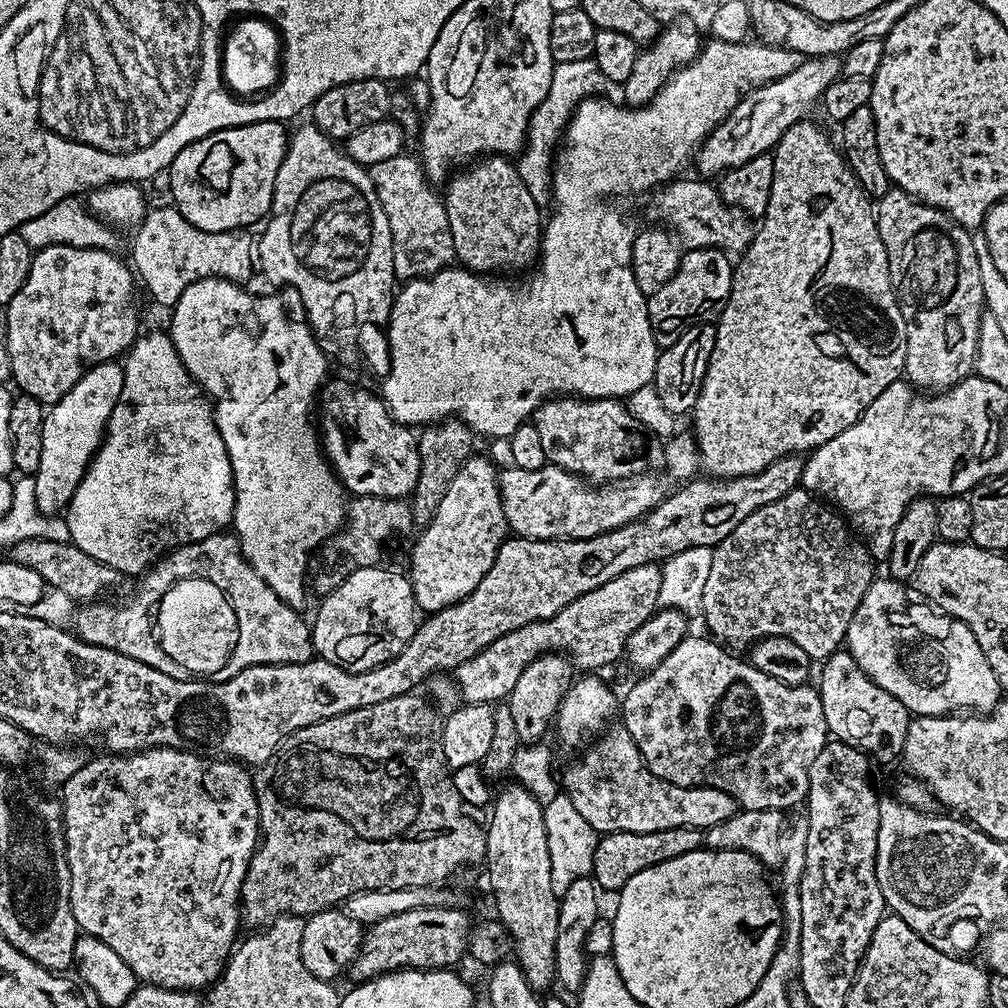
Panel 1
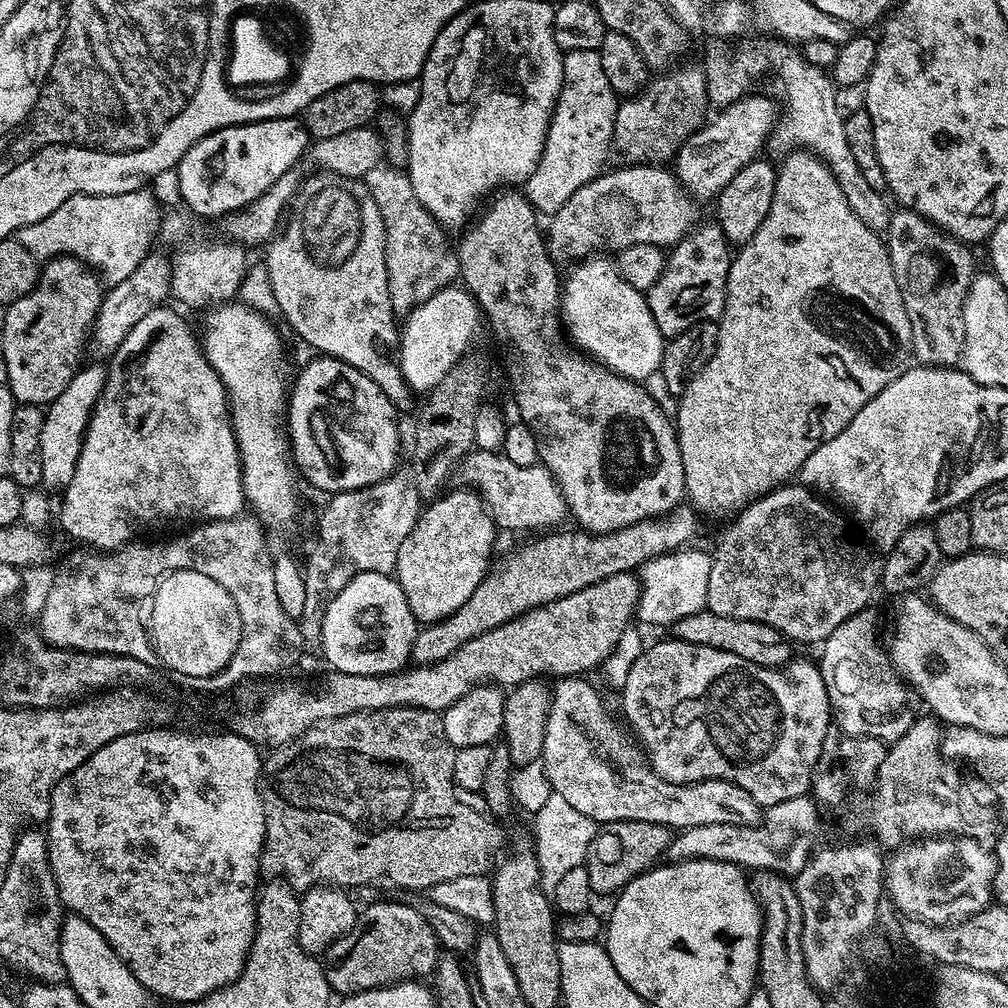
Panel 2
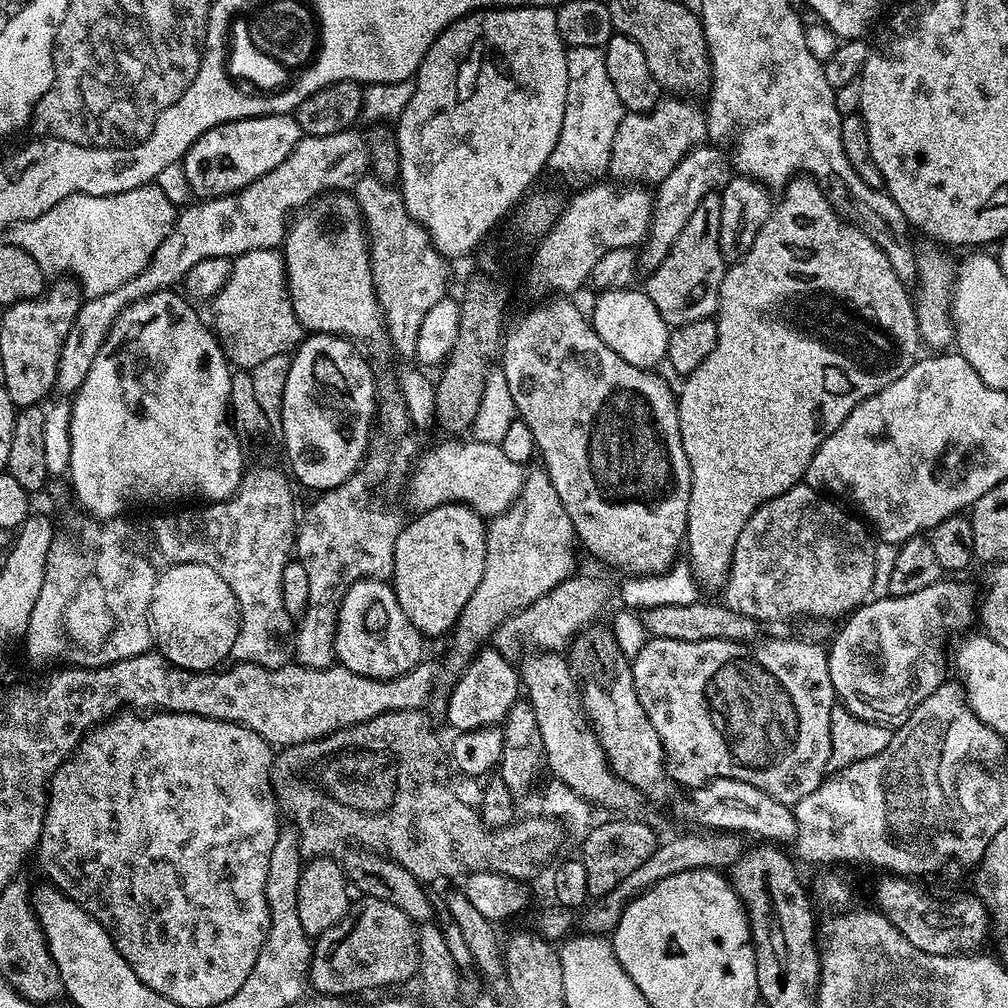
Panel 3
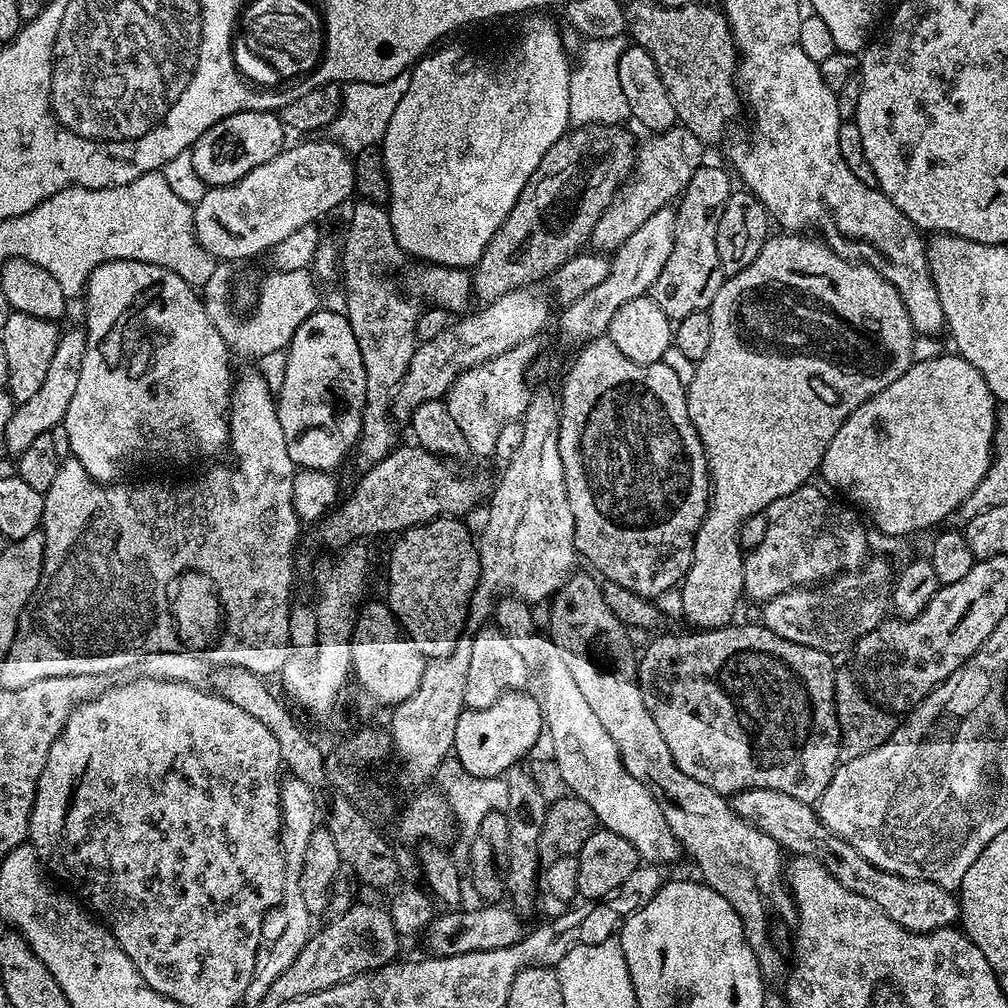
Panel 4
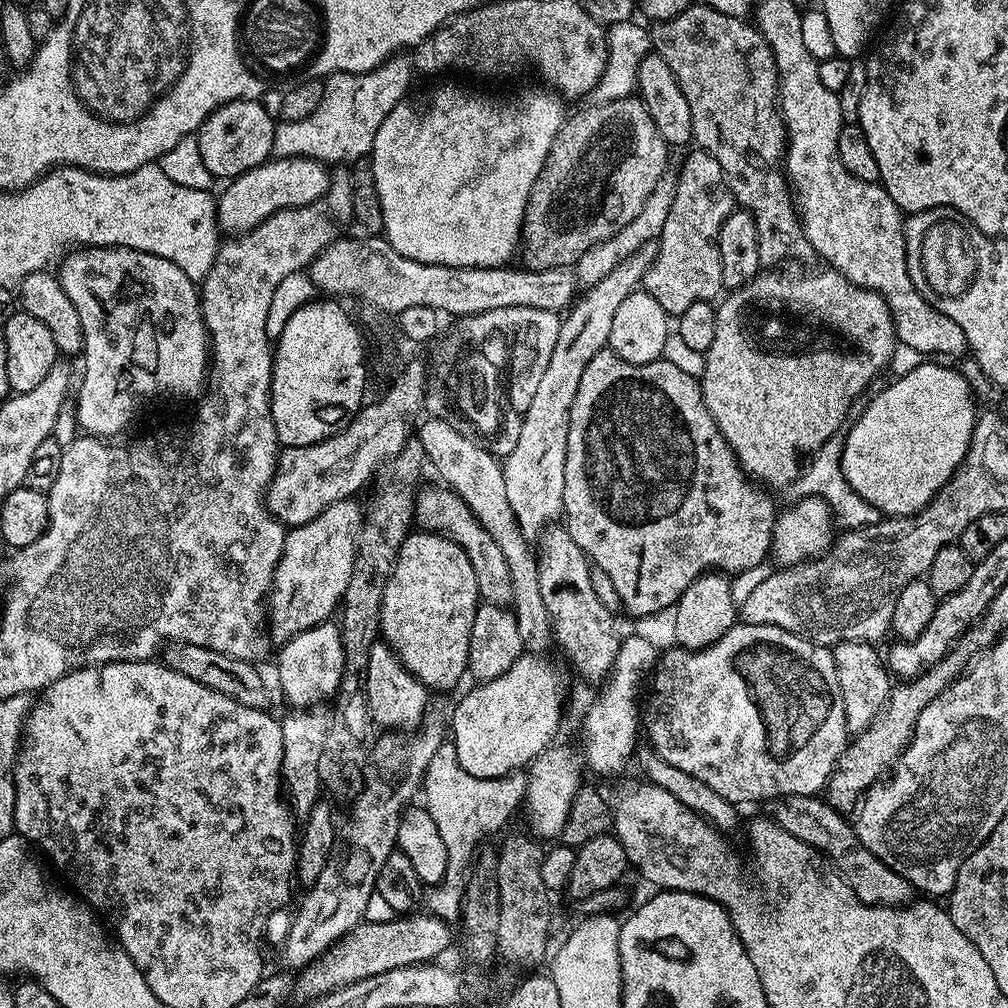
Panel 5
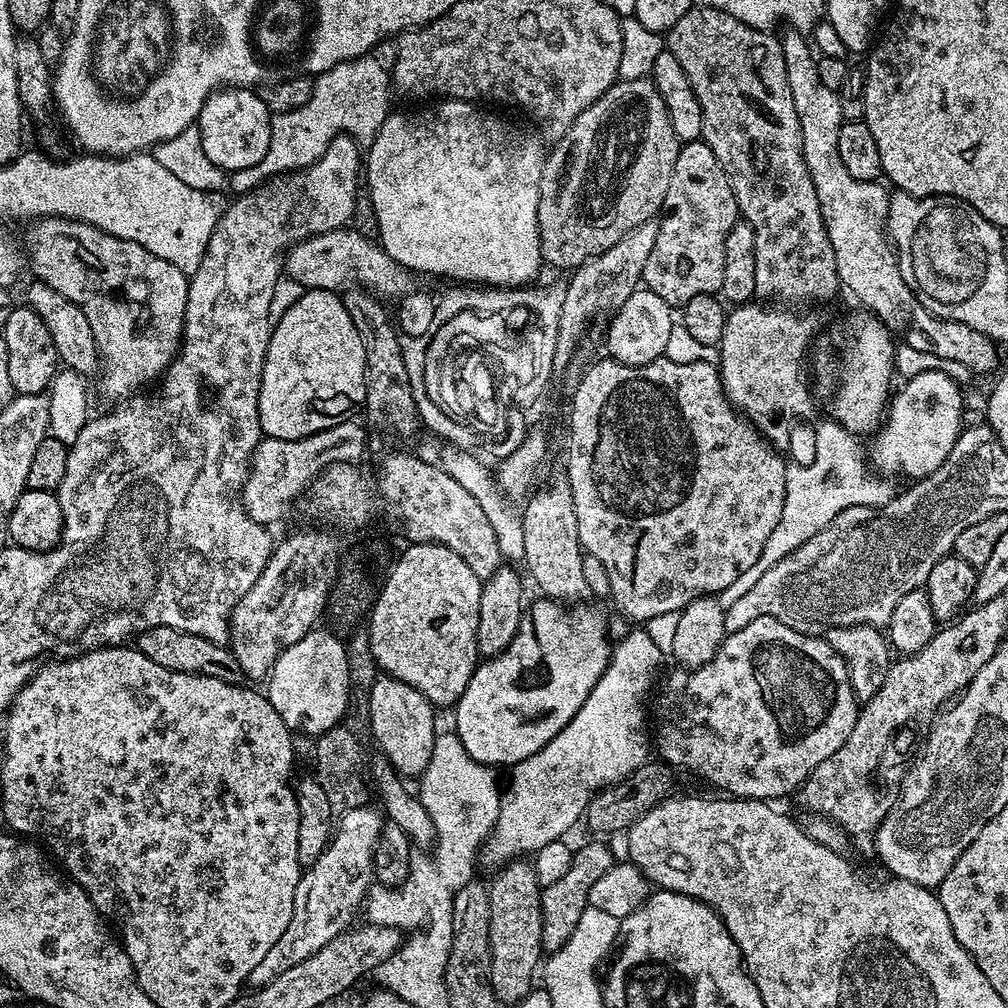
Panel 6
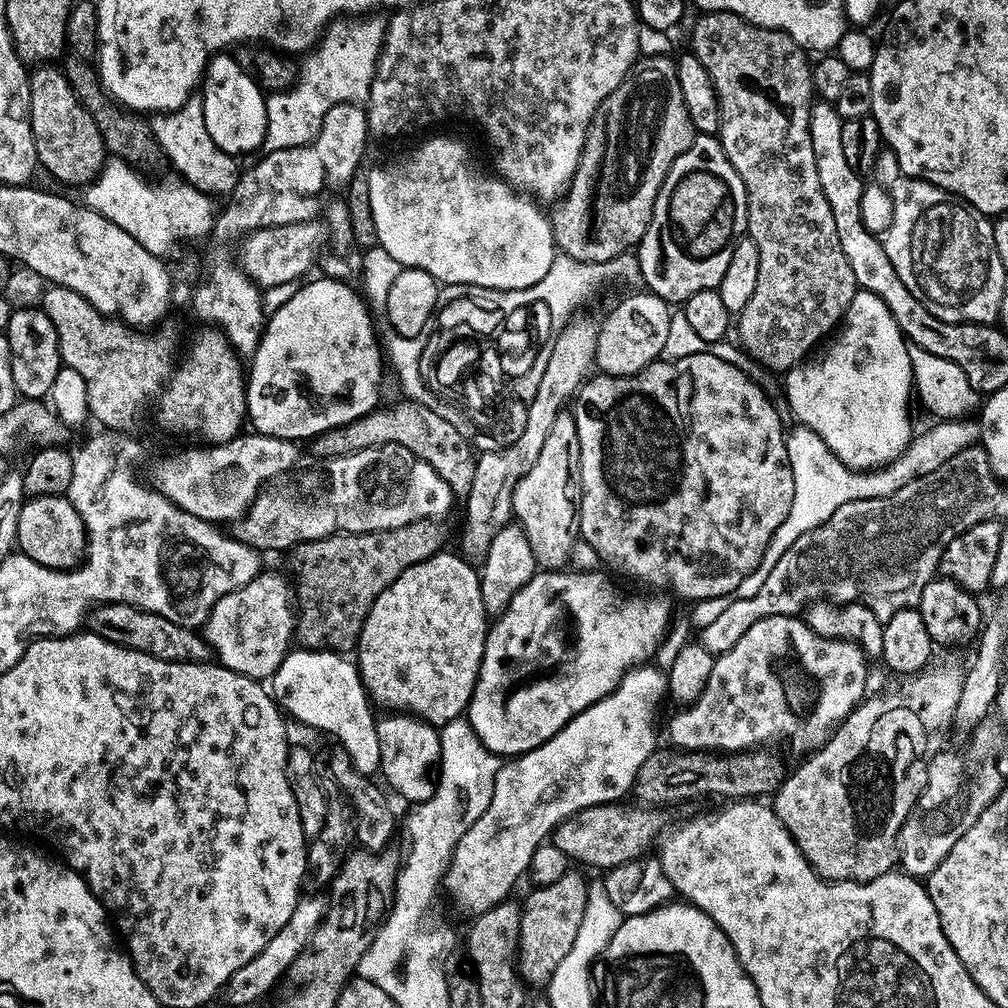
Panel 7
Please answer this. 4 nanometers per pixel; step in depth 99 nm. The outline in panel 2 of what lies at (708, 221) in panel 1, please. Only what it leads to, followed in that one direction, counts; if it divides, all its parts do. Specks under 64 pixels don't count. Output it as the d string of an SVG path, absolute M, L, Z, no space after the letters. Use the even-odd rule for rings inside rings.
M643 162L633 163L617 172L605 171L595 180L588 181L570 195L569 200L550 216L552 225L547 225L546 240L548 253L553 261L572 260L591 257L593 254L618 254L624 248L635 244L659 244L674 246L692 231L696 220L697 201L683 191L673 173L667 167L653 166Z

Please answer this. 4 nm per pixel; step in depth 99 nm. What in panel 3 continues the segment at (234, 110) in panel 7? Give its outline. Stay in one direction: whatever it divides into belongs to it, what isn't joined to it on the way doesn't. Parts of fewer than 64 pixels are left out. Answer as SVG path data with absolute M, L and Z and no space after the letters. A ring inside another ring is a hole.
M292 114L252 116L248 120L232 120L229 124L220 124L217 128L210 129L188 147L188 153L184 155L182 161L186 178L189 180L191 195L212 200L215 196L229 196L231 192L237 192L239 188L244 188L258 178L262 178L262 174L274 170L274 166L281 164L291 154L300 139L302 139L302 133L295 115Z

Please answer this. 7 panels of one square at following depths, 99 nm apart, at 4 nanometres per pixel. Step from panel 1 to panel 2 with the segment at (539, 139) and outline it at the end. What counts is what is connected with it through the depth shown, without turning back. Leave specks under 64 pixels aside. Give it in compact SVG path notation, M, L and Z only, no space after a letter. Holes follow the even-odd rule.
M576 50L563 55L563 86L551 109L544 152L538 166L524 183L524 193L537 213L551 216L588 181L603 173L608 152L612 150L614 122L620 98L603 73L598 50Z

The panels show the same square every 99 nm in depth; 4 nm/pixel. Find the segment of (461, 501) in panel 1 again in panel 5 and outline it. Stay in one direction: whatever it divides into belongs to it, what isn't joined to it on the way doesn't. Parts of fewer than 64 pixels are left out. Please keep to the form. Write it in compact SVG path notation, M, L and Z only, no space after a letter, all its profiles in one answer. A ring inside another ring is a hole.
M423 530L409 531L400 543L397 562L390 580L386 583L385 596L380 610L380 633L406 670L414 674L433 693L452 688L460 679L465 679L470 650L470 626L474 626L474 614L481 603L478 582L474 578L474 566L466 558L464 548L448 536Z

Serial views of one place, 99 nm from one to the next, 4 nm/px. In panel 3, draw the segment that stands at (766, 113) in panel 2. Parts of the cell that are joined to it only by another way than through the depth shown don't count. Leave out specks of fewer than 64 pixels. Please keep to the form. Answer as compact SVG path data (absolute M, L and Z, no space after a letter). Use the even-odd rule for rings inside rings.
M697 146L693 148L691 152L684 155L682 162L678 162L678 166L674 166L674 170L670 170L667 178L655 189L652 221L648 227L647 239L638 256L641 269L651 270L662 263L668 251L674 246L678 234L682 234L682 226L690 222L690 214L698 210L698 202L702 202L702 198L713 195L729 179L729 157L727 155L724 157L716 148L719 147Z

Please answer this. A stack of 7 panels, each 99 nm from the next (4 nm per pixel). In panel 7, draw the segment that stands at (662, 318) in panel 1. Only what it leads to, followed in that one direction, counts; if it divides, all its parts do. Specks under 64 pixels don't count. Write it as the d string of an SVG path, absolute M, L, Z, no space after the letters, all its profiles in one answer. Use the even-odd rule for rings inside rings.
M697 135L690 147L674 158L658 190L650 226L634 252L639 279L644 279L643 287L647 291L669 302L689 300L698 294L698 290L719 289L722 274L726 274L726 266L730 263L730 254L734 254L734 245L747 231L748 195L738 170L730 166L730 158L726 158L716 136Z

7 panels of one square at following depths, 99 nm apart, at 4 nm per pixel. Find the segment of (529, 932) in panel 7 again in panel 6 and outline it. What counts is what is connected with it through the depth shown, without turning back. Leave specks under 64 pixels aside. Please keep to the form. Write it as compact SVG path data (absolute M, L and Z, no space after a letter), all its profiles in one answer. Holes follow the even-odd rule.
M584 844L577 847L572 853L572 861L563 878L558 878L550 886L546 886L540 893L542 906L542 938L540 939L543 951L551 954L557 952L562 945L574 934L574 926L578 926L578 918L589 908L588 895L594 887L594 882L606 874L614 863L612 852L604 844Z

